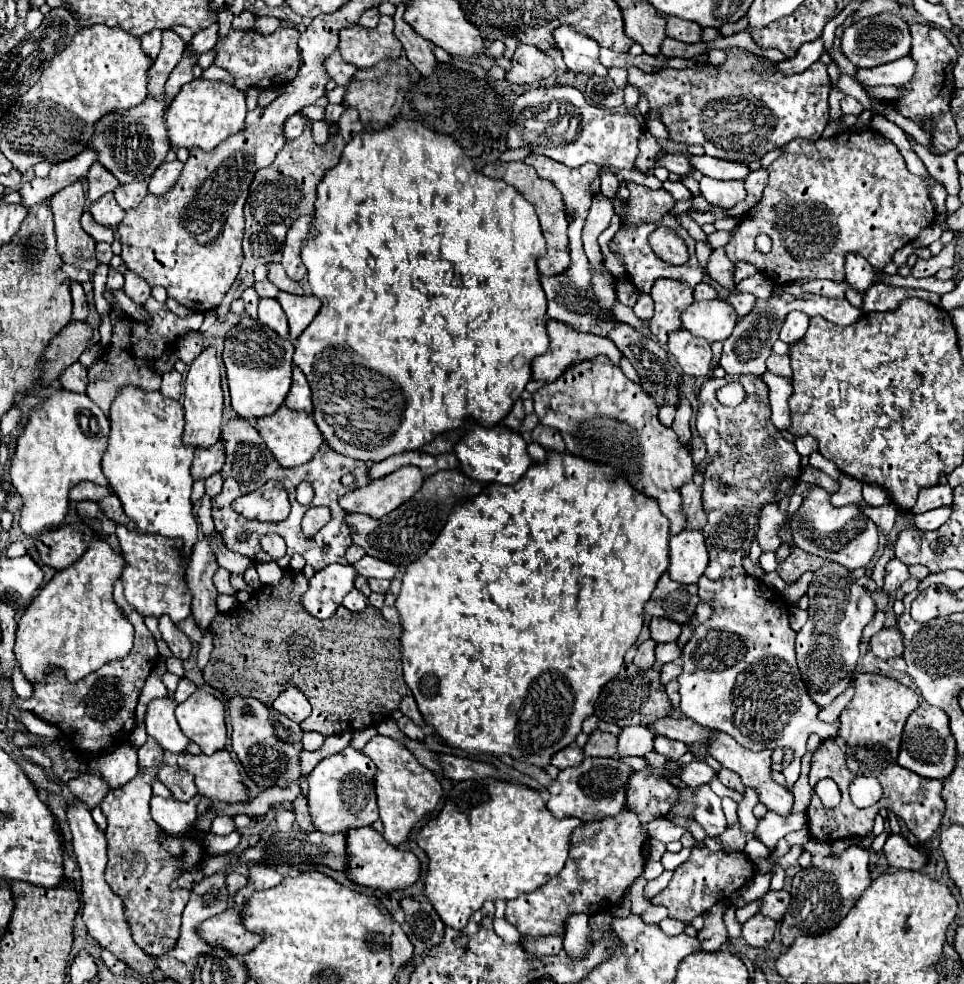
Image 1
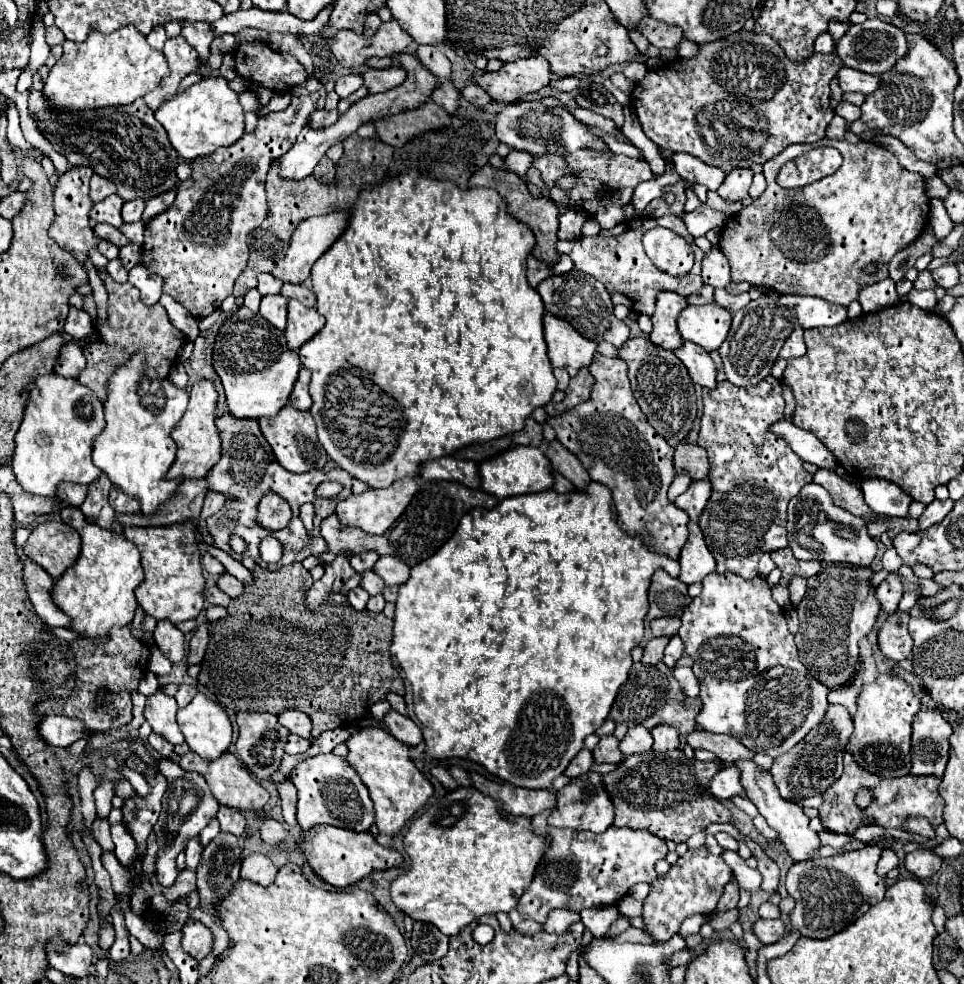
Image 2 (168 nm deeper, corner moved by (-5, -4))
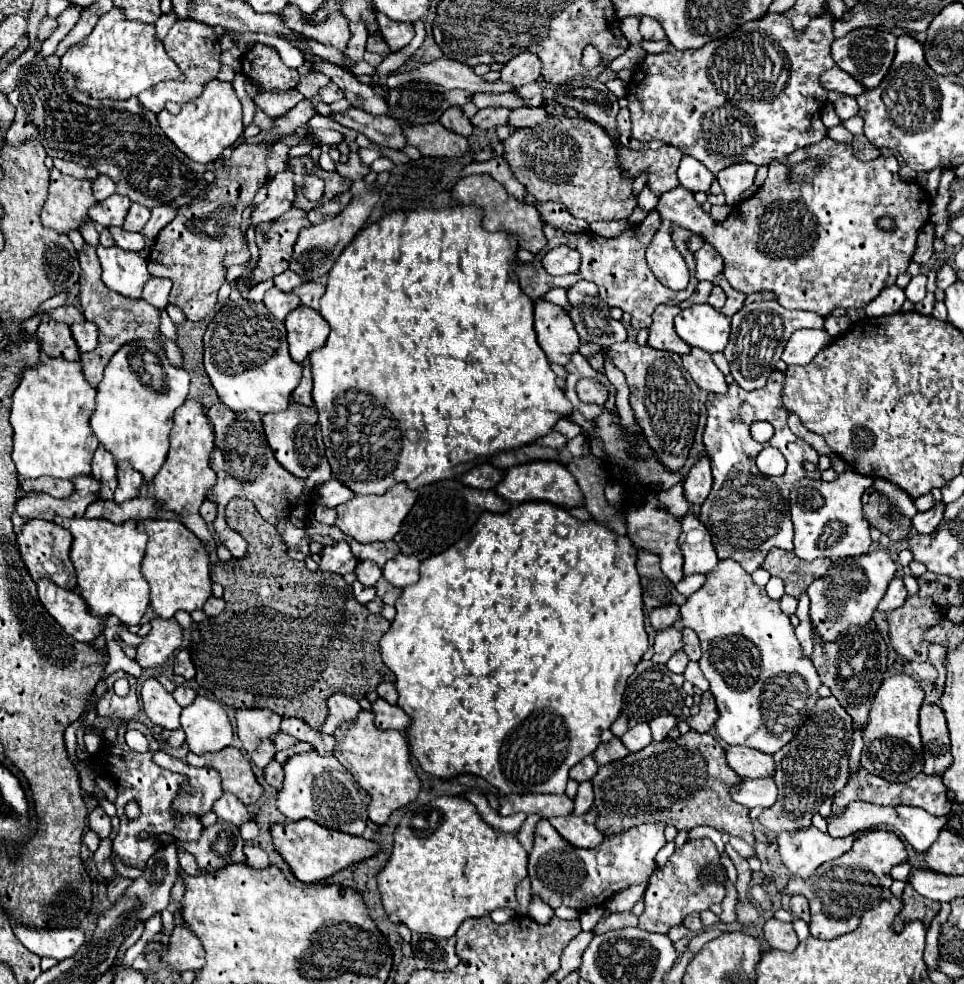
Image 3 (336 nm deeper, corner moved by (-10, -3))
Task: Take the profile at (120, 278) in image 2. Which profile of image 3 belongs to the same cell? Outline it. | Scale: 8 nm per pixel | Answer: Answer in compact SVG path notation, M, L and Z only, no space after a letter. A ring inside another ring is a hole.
M98 246L96 254L102 264L102 280L110 290L130 298L140 298L144 282L150 278L146 260L136 252L120 250L118 246Z

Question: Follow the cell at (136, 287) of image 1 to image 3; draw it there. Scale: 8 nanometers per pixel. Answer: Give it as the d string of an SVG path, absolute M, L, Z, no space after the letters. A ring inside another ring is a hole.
M150 276L148 282L144 284L142 298L144 298L146 302L150 302L154 308L166 308L170 288L172 288L172 282L170 282L168 278L156 278L156 276Z

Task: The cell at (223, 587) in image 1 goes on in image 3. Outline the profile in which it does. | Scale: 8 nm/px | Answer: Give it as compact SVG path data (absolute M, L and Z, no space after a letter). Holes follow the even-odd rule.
M210 596L208 602L204 604L204 612L206 612L208 616L216 616L216 614L220 614L222 610L224 610L224 598Z

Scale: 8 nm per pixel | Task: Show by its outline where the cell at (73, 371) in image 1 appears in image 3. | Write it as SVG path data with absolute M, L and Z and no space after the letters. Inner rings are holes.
M42 316L36 336L42 344L42 352L50 358L64 358L70 362L80 360L80 350L72 338L68 324L60 324L48 316Z

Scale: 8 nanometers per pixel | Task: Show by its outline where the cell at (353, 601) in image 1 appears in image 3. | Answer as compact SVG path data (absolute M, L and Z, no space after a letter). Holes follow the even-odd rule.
M354 582L352 588L354 588L354 598L356 598L360 604L368 604L368 602L376 596L376 590L374 590L374 588L366 588L366 586L362 586L360 582Z

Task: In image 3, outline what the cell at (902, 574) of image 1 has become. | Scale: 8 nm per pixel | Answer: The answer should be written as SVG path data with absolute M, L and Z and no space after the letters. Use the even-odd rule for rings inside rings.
M894 576L892 582L890 582L890 586L888 586L888 592L886 592L884 600L878 604L878 610L882 610L882 612L896 610L896 608L900 608L906 602L906 596L908 594L906 594L906 586L904 586L902 578Z

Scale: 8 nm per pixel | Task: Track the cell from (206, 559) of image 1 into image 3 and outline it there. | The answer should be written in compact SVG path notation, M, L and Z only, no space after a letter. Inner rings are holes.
M184 648L176 654L176 664L174 664L174 672L184 676L186 680L192 680L194 674L196 674L196 668L192 664L192 658L190 658L190 650Z

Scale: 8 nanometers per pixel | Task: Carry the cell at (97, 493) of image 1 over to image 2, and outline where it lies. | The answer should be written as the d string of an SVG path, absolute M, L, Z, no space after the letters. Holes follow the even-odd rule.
M59 483L57 497L61 501L69 501L71 505L79 507L87 495L87 485L75 485L75 483Z

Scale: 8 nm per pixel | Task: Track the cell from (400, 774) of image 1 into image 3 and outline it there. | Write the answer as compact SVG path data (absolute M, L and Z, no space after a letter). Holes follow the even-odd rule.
M362 710L356 722L344 724L336 730L336 750L334 756L340 760L344 768L356 778L356 782L372 796L368 806L368 816L374 824L382 826L390 818L390 814L412 800L416 800L418 792L422 790L422 782L416 776L410 764L408 740L398 730L380 730L374 726L374 714Z

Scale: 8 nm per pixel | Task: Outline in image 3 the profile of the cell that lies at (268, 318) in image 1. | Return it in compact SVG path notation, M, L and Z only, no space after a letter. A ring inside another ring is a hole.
M270 288L266 294L264 294L264 306L280 320L284 322L284 318L288 316L290 310L298 308L300 306L300 298L296 294L286 294L286 292L280 292L276 288Z

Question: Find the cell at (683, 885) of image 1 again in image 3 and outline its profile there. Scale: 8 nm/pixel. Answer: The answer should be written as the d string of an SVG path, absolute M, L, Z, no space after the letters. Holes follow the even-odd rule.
M698 838L686 842L680 850L676 850L670 858L670 862L656 870L650 878L650 884L644 894L644 914L638 918L638 928L646 932L658 932L668 934L670 928L682 924L688 914L692 912L704 912L714 902L722 902L726 896L726 886L722 880L722 862L720 854L710 838ZM706 870L714 874L714 878L706 880Z

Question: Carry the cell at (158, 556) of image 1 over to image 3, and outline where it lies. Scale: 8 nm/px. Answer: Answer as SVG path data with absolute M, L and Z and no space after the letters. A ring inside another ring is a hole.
M140 520L138 530L148 534L142 574L150 584L150 608L160 618L172 618L178 610L194 612L204 606L210 588L208 552L202 542L178 520Z

